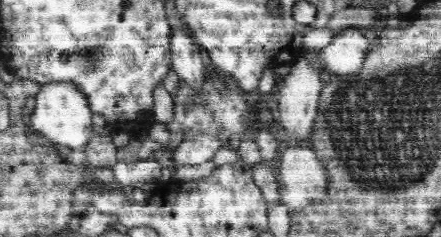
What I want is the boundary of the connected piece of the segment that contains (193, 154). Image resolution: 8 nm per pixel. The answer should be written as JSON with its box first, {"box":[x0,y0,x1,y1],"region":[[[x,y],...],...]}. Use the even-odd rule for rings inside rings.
{"box":[156,133,222,182],"region":[[[197,133],[191,138],[182,141],[179,146],[172,152],[172,167],[161,169],[161,176],[156,182],[167,182],[171,180],[171,172],[178,166],[185,164],[201,164],[211,160],[218,148],[222,144],[217,137],[209,133]]]}

